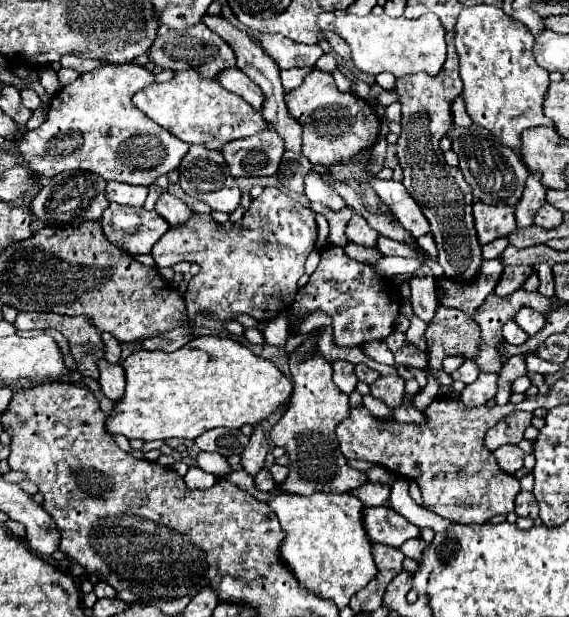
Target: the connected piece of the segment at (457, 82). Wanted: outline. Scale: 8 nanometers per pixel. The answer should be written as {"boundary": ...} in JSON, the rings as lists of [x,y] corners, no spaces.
{"boundary":[[[448,51],[448,59],[432,79],[430,89],[422,89],[420,79],[416,75],[402,77],[396,81],[396,91],[400,93],[402,103],[402,135],[398,139],[398,161],[404,169],[404,187],[420,205],[426,215],[432,235],[438,247],[438,263],[444,267],[444,275],[450,279],[472,279],[482,261],[480,243],[474,231],[472,219],[472,189],[466,185],[464,175],[458,167],[450,167],[444,161],[444,153],[440,151],[440,139],[446,135],[452,125],[450,105],[456,95],[462,93],[462,79],[458,73],[458,55],[456,51]]]}

